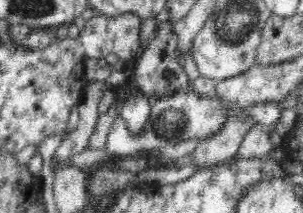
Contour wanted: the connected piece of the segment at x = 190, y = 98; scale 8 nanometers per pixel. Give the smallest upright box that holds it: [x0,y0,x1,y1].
[104,90,282,158]

